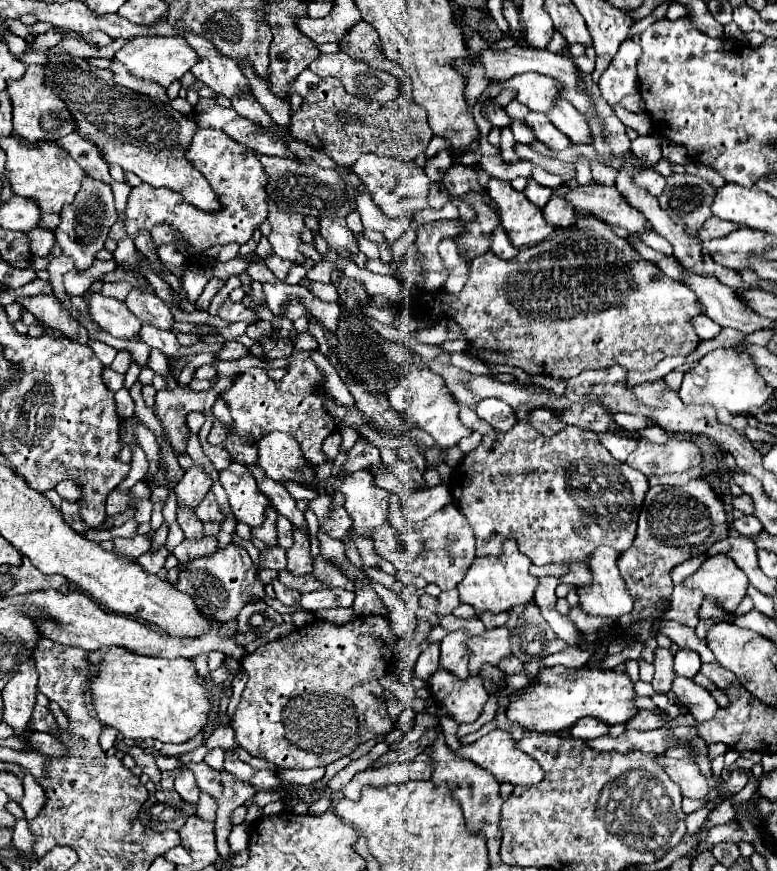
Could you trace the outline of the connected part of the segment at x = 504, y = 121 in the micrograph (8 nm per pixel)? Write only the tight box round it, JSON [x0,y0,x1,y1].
[488,107,510,127]

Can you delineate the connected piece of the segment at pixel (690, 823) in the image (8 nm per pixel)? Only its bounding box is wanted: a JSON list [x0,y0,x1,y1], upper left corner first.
[681,798,720,841]

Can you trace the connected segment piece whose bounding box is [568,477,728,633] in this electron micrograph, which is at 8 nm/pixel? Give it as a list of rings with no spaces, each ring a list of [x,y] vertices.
[[[690,479],[682,487],[650,487],[640,511],[638,519],[638,533],[632,543],[632,547],[620,555],[618,569],[622,579],[626,581],[630,593],[634,593],[634,609],[626,617],[618,621],[602,619],[602,617],[590,617],[580,611],[580,607],[574,607],[568,613],[568,619],[576,625],[580,633],[598,633],[602,625],[622,625],[628,627],[634,621],[642,619],[654,619],[662,611],[656,609],[656,603],[670,597],[672,593],[672,581],[670,571],[674,565],[684,563],[690,557],[702,555],[712,543],[720,541],[728,535],[726,525],[726,513],[722,507],[722,501],[716,497],[716,493],[710,489],[710,485],[704,479]]]

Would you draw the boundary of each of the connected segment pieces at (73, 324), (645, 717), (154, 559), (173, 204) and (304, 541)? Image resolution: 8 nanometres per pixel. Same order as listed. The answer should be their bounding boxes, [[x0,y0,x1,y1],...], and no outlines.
[[18,295,88,343],[626,709,662,731],[138,547,170,575],[110,129,268,259],[286,529,312,575]]

